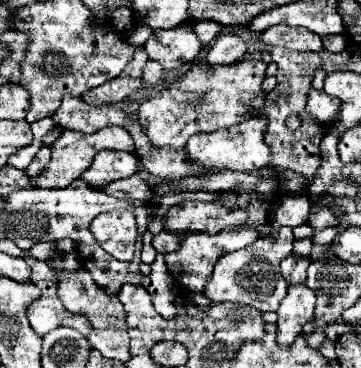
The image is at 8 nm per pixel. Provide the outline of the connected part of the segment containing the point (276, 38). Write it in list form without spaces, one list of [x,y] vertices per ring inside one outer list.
[[[273,25],[267,31],[261,33],[261,41],[267,45],[281,45],[295,51],[319,51],[323,49],[321,37],[311,33],[303,27],[291,27],[291,25]]]

